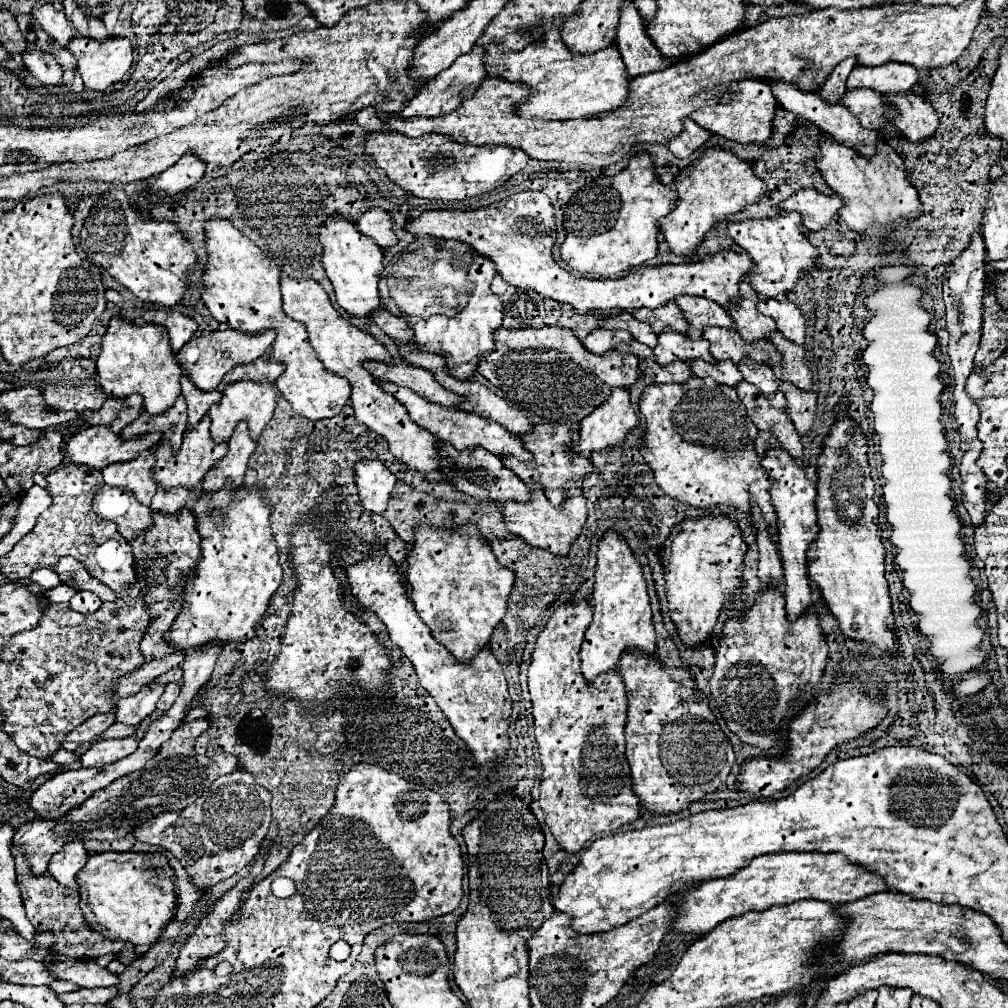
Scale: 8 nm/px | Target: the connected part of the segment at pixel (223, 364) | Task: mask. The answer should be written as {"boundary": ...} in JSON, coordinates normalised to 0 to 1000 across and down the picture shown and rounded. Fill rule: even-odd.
{"boundary":[[[230,325],[226,327],[214,327],[206,333],[196,333],[190,335],[177,351],[175,357],[179,359],[181,367],[190,375],[190,379],[198,385],[198,387],[214,387],[216,381],[220,379],[222,371],[226,371],[226,367],[230,367],[236,361],[242,359],[250,359],[252,355],[264,351],[270,345],[270,339],[274,337],[274,329],[272,327],[262,327],[262,331],[242,331],[242,329],[234,329]]]}

